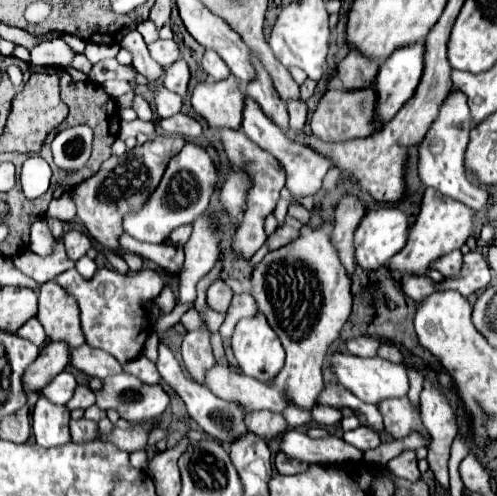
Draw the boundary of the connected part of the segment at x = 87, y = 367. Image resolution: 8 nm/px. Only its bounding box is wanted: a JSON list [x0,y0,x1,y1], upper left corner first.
[71,344,123,380]

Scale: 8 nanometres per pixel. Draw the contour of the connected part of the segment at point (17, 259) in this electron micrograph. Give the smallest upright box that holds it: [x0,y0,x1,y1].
[13,242,75,284]

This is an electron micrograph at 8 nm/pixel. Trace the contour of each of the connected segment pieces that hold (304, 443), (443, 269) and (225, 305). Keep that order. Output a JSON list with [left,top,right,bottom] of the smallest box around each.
[[279,428,363,464],[429,250,461,278],[207,282,233,314]]

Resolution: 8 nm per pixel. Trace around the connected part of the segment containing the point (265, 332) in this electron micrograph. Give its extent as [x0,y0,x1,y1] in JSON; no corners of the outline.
[231,314,285,380]

